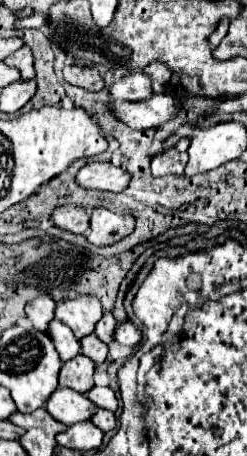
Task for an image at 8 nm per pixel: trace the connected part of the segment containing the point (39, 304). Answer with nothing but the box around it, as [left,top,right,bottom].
[25,296,55,332]

